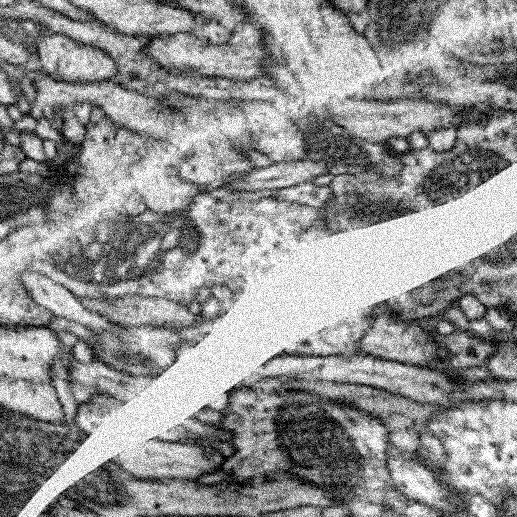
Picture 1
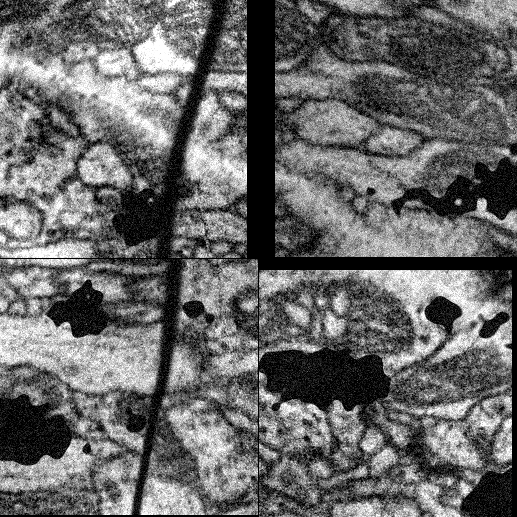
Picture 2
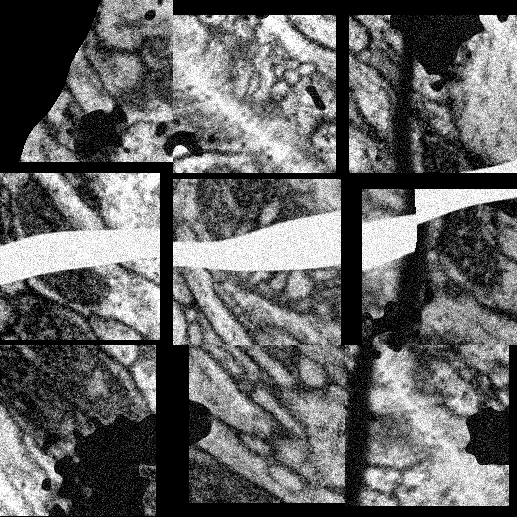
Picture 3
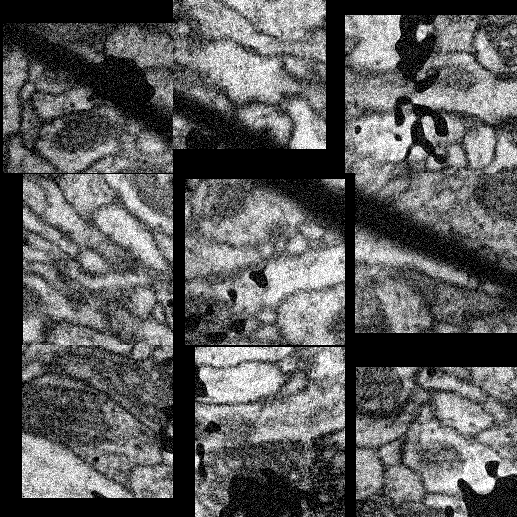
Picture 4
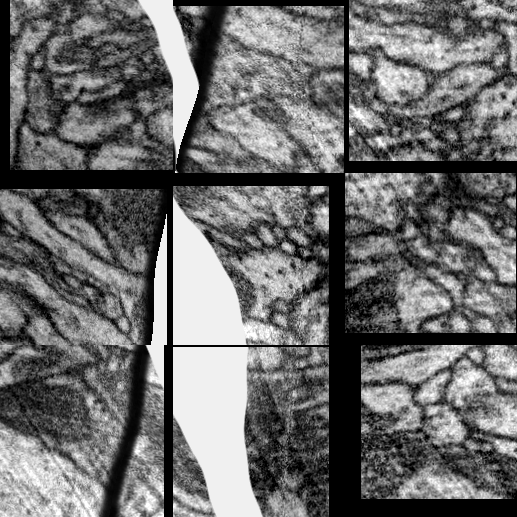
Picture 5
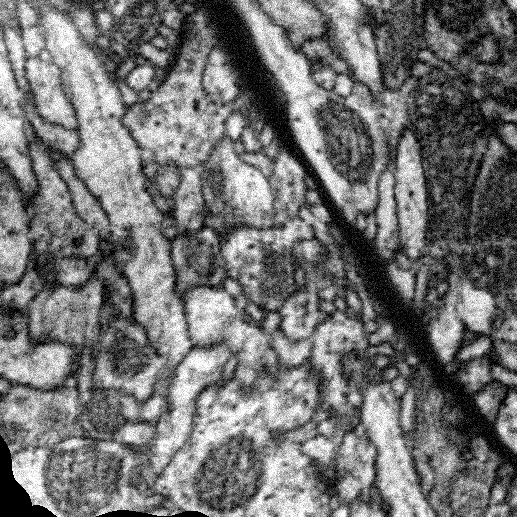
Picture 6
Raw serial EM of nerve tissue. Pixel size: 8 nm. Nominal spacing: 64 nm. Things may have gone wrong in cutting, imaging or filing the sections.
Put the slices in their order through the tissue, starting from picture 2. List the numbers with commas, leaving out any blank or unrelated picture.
2, 3, 1, 4, 5, 6

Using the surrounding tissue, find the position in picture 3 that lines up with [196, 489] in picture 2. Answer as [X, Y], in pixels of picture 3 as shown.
[441, 131]

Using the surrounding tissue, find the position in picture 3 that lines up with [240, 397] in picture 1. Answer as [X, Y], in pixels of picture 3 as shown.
[338, 390]

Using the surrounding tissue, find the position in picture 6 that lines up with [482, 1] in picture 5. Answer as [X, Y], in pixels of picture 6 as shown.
[108, 391]

